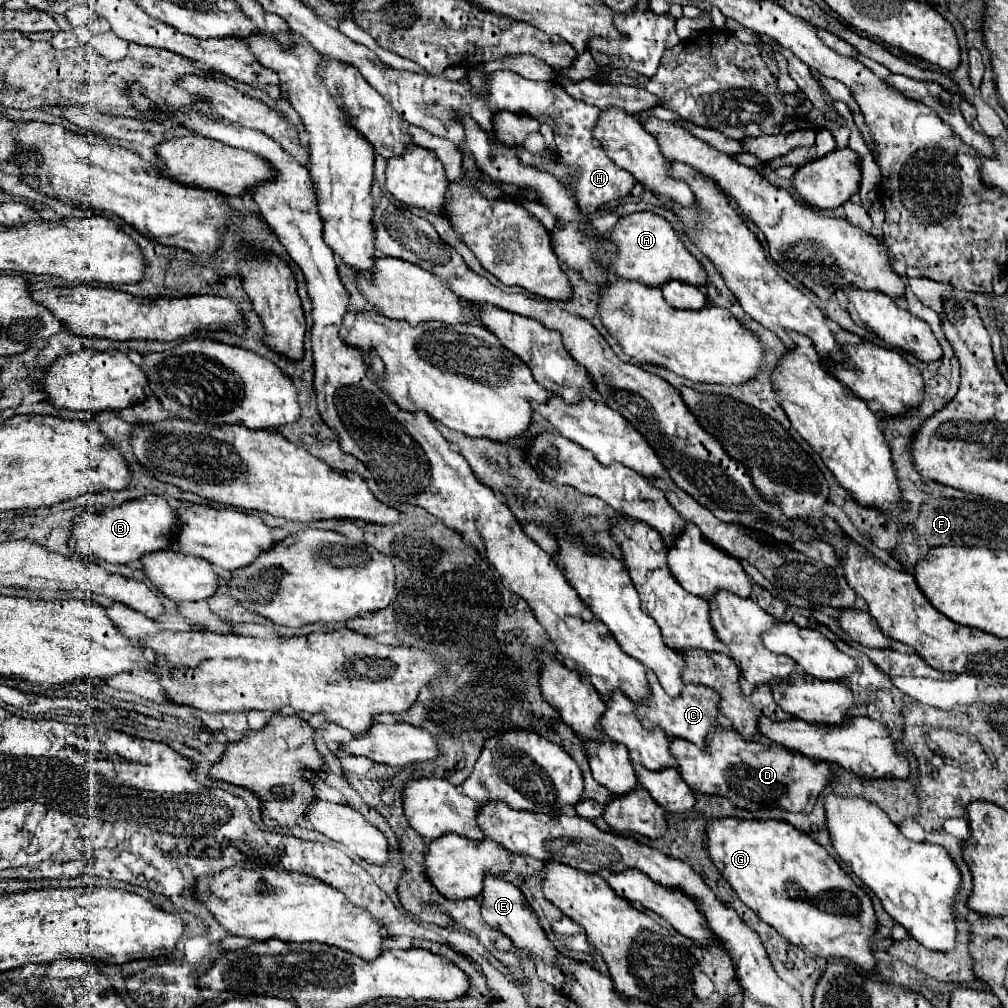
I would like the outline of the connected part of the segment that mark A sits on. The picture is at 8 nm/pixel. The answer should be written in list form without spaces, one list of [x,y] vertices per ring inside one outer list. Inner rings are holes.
[[[646,211],[646,213],[632,213],[622,217],[606,239],[618,245],[618,251],[612,253],[612,257],[604,257],[604,263],[618,277],[638,281],[648,287],[662,287],[674,279],[696,287],[708,285],[708,273],[702,267],[702,263],[684,247],[674,225],[656,213]]]

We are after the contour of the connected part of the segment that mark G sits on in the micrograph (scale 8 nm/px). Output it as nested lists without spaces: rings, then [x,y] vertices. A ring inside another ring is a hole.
[[[720,819],[708,825],[708,853],[720,873],[728,879],[740,901],[748,905],[762,921],[772,925],[792,945],[804,949],[814,957],[824,959],[848,959],[866,971],[876,969],[872,951],[872,937],[878,929],[872,901],[864,889],[860,889],[828,855],[820,843],[804,835],[796,827],[784,821],[746,821],[746,819]]]

